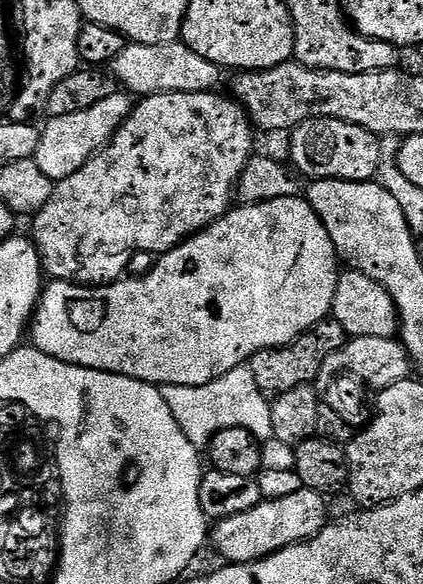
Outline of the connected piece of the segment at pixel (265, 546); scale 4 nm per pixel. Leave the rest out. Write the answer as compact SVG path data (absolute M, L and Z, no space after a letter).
M305 488L300 492L294 493L292 496L284 496L284 500L272 500L271 502L264 500L256 508L252 508L248 512L240 512L240 516L221 519L215 525L218 526L215 530L213 527L212 546L214 542L219 556L223 558L221 560L223 563L243 566L249 562L258 562L262 558L272 556L284 548L295 546L297 542L306 542L310 538L315 538L328 525L328 517L326 518L326 500L323 495Z

